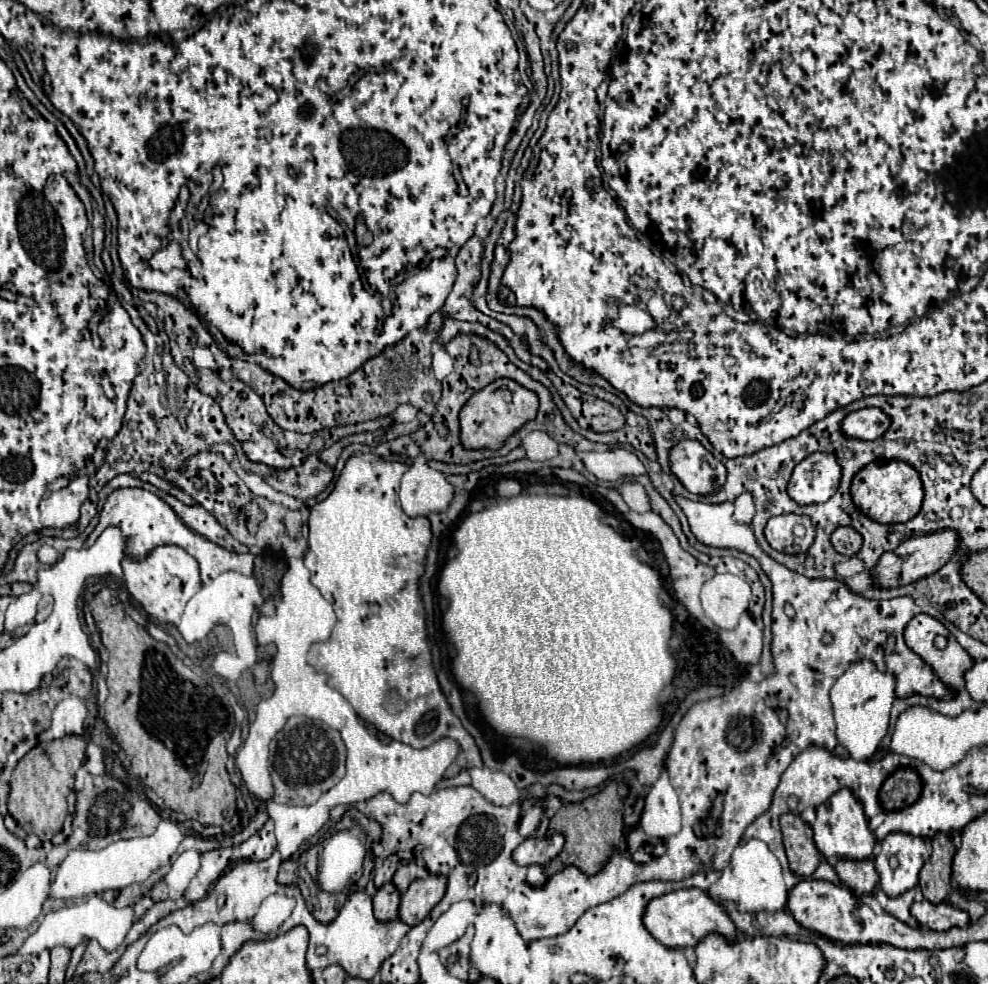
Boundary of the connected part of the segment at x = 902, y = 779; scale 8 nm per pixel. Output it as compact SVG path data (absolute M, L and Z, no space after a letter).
M915 768L895 770L881 786L881 804L885 810L899 810L913 804L923 790L921 776Z

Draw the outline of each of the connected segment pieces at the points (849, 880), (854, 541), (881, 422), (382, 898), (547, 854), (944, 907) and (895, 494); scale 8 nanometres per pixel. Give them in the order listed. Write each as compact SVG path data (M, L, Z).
M839 858L835 862L835 870L837 870L837 874L845 886L855 886L857 896L871 894L879 882L879 874L875 870L873 858L867 858L861 862Z
M841 526L841 528L837 528L837 530L833 532L831 544L833 544L833 548L835 548L839 554L843 554L843 556L853 556L853 554L857 554L857 552L861 550L863 538L861 538L861 534L859 534L855 528L851 528L851 526Z
M861 408L847 414L843 420L843 432L859 440L877 440L889 430L889 416L877 408Z
M387 882L385 886L377 888L375 898L373 898L373 910L377 920L395 920L399 914L399 902L401 902L401 892L393 882Z
M555 832L549 838L527 838L515 852L513 860L517 864L549 864L563 848L563 834Z
M921 900L921 902L913 902L911 906L911 914L917 918L919 926L935 930L935 932L943 932L949 930L953 926L967 926L971 922L969 914L961 908L957 908L951 902L941 902L941 904L931 904L929 900Z
M903 460L873 462L859 470L851 482L851 496L857 508L879 524L897 524L915 518L923 504L923 482L917 470Z

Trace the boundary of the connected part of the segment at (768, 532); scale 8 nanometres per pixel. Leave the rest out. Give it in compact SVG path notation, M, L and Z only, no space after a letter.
M781 514L773 516L765 526L765 538L771 548L785 554L805 554L815 540L815 528L809 516Z

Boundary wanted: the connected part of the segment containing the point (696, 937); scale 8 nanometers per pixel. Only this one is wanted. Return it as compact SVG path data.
M681 888L649 900L649 904L645 906L643 924L653 934L653 938L657 938L661 944L669 948L695 946L705 934L711 934L711 932L723 934L729 942L733 942L737 934L737 928L733 926L723 906L715 904L715 900L705 890L699 890L699 888Z

